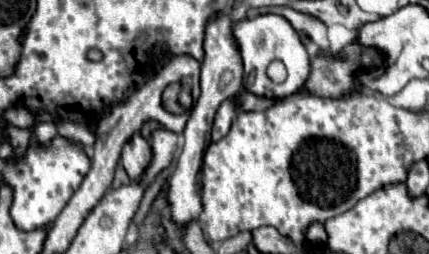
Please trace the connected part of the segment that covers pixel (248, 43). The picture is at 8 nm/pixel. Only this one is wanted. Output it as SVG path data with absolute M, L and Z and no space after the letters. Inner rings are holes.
M256 16L254 20L240 20L234 26L234 40L236 46L240 50L240 58L244 64L244 78L242 78L242 88L246 92L252 92L254 96L260 98L270 98L270 100L284 100L288 96L292 96L294 92L298 92L304 82L310 76L310 56L306 52L306 46L302 42L302 38L294 32L294 28L290 28L288 20L284 20L282 16ZM280 60L286 66L286 80L282 84L276 84L268 78L266 68L270 66L270 62Z

